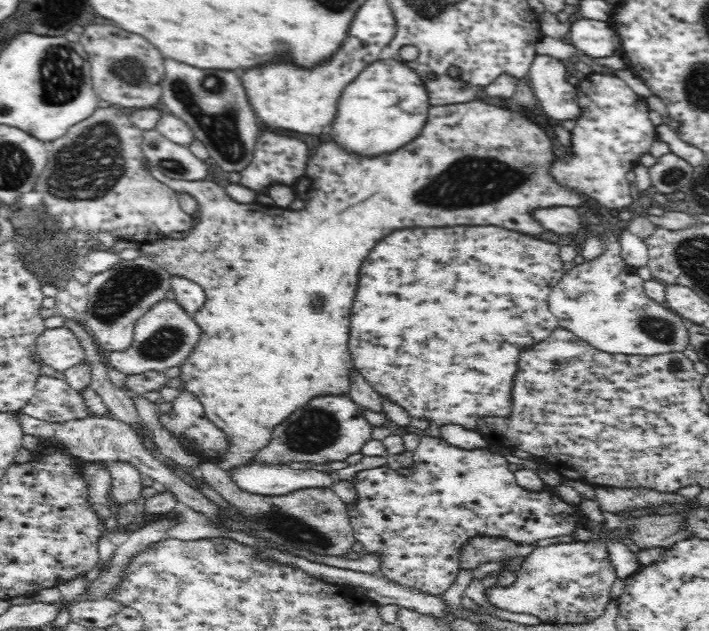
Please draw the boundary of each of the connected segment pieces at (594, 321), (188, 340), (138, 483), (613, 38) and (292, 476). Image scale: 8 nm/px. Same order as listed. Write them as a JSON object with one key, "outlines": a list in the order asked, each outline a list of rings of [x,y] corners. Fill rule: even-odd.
{"outlines":[[[[614,224],[606,237],[606,250],[593,262],[584,262],[573,270],[564,273],[560,282],[553,285],[548,298],[548,308],[557,318],[560,328],[572,332],[578,339],[602,352],[627,354],[628,356],[658,356],[661,353],[686,352],[691,346],[691,335],[686,322],[665,304],[652,300],[644,290],[645,281],[637,272],[626,265],[621,256],[619,231]]],[[[175,301],[158,302],[136,322],[133,341],[127,349],[111,351],[108,364],[127,375],[136,375],[148,370],[164,372],[168,368],[180,366],[192,354],[200,340],[200,327],[192,315]]],[[[109,462],[107,468],[112,473],[110,503],[116,509],[120,502],[136,500],[142,496],[142,472],[132,462]]],[[[580,15],[570,24],[570,44],[594,58],[622,54],[621,40],[609,22]]],[[[249,465],[230,470],[230,477],[240,488],[259,495],[286,495],[302,488],[334,488],[333,472],[292,470],[271,465]]]]}

